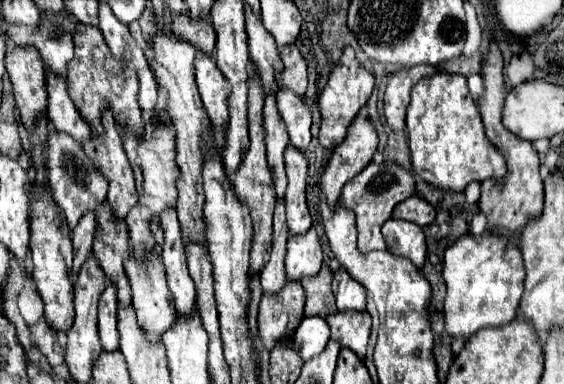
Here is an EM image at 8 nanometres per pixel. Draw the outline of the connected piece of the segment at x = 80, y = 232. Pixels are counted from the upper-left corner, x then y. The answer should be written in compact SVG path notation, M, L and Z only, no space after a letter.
M87 212L79 224L73 228L73 254L75 254L75 260L73 260L73 272L79 272L81 264L87 260L89 252L91 252L91 246L93 246L93 236L95 236L95 216L93 212Z

